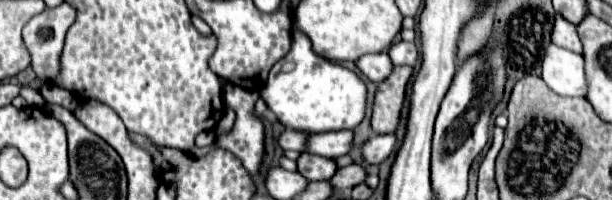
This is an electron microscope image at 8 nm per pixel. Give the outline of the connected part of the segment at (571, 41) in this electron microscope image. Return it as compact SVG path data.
M556 16L556 24L554 24L554 32L552 32L552 42L556 46L562 46L562 48L572 50L576 54L584 52L580 36L576 32L576 26L568 24L568 20L564 20L562 16Z

